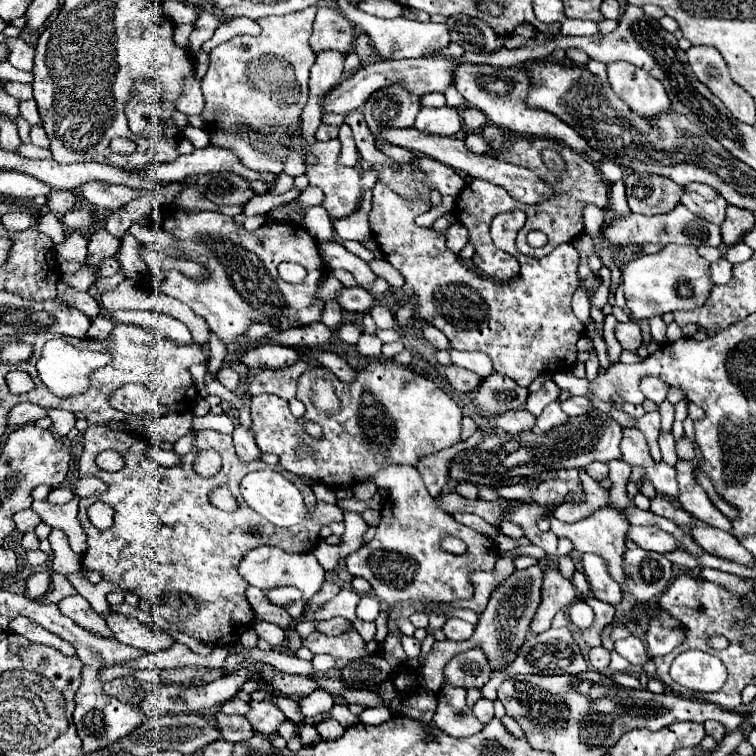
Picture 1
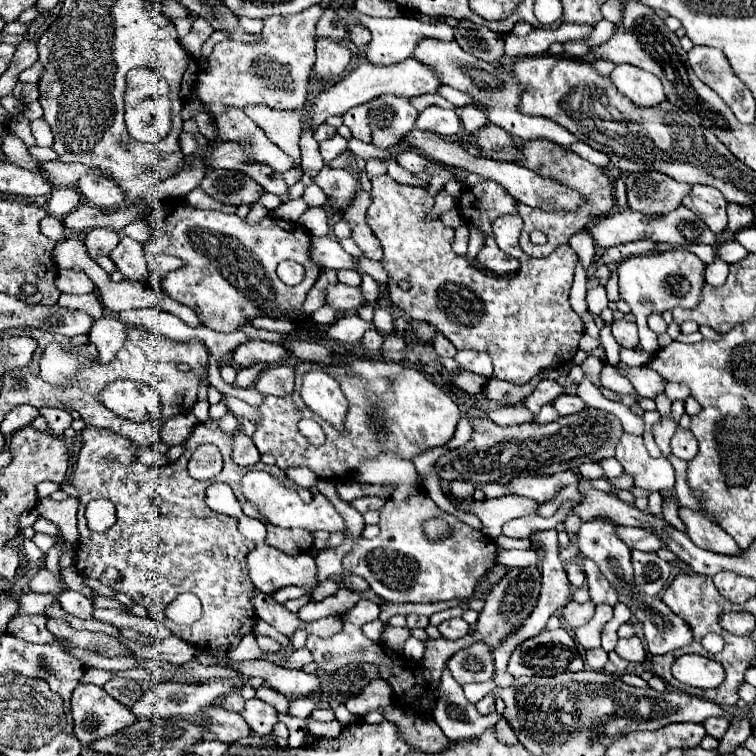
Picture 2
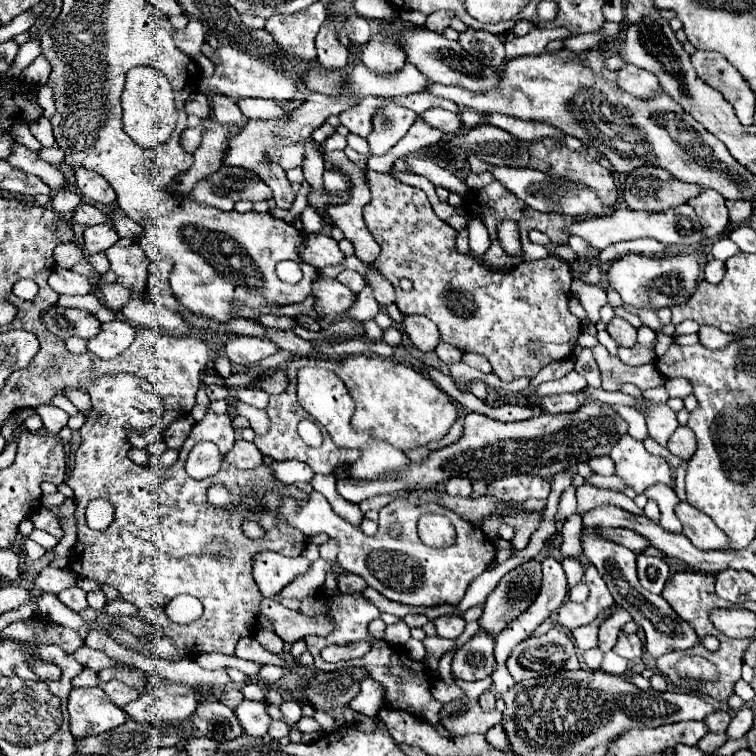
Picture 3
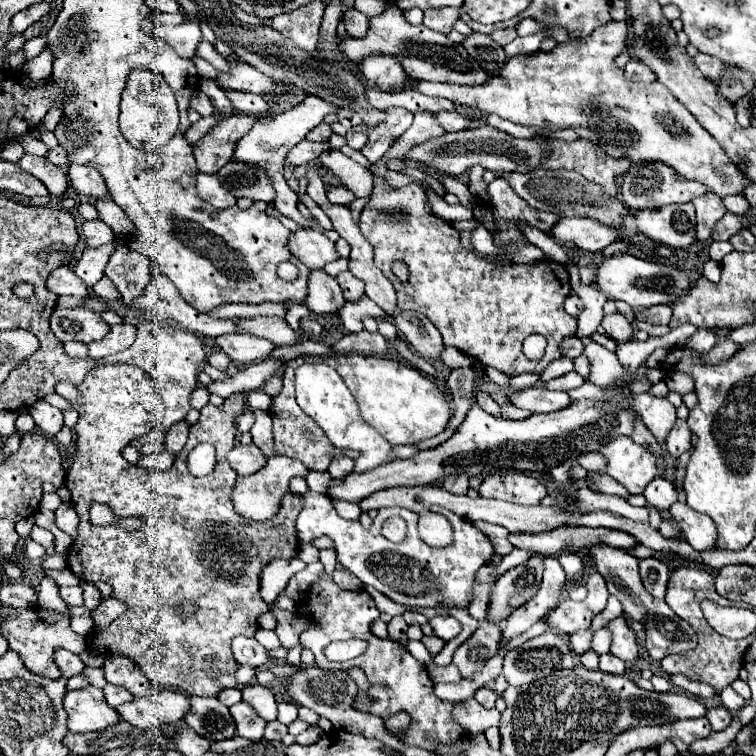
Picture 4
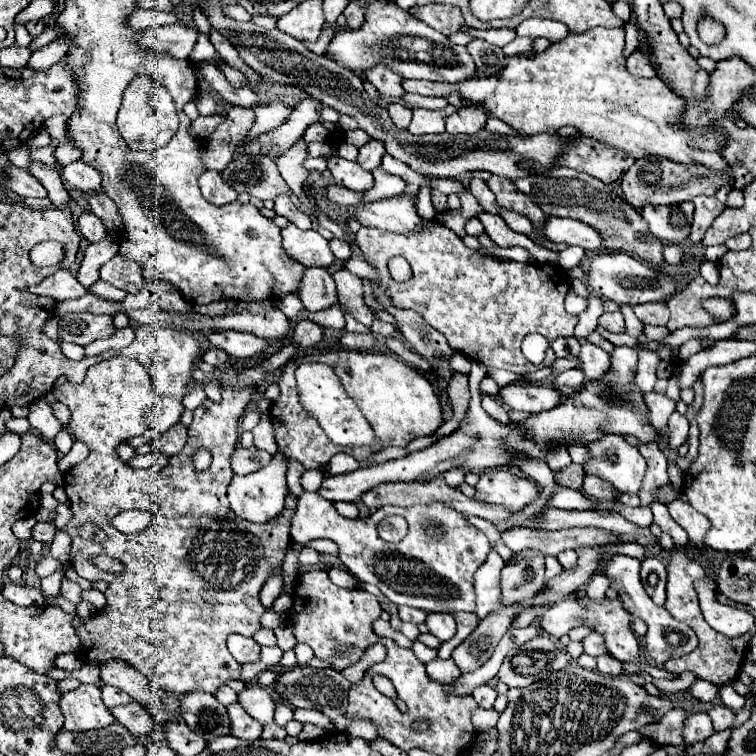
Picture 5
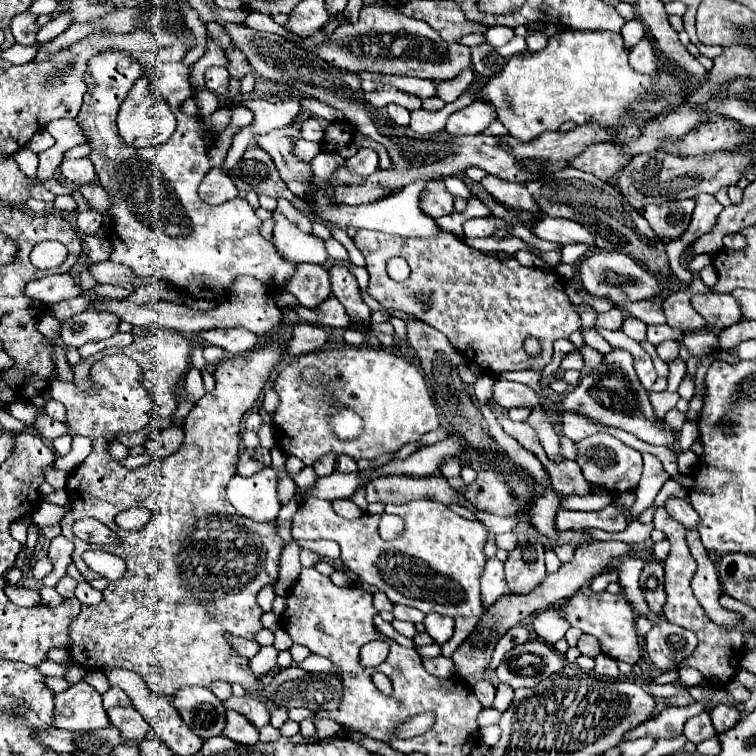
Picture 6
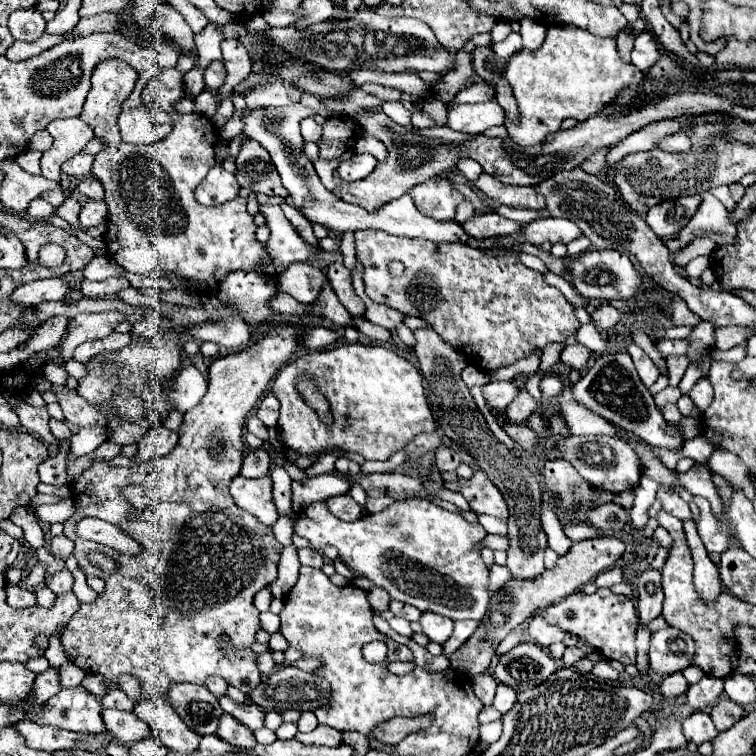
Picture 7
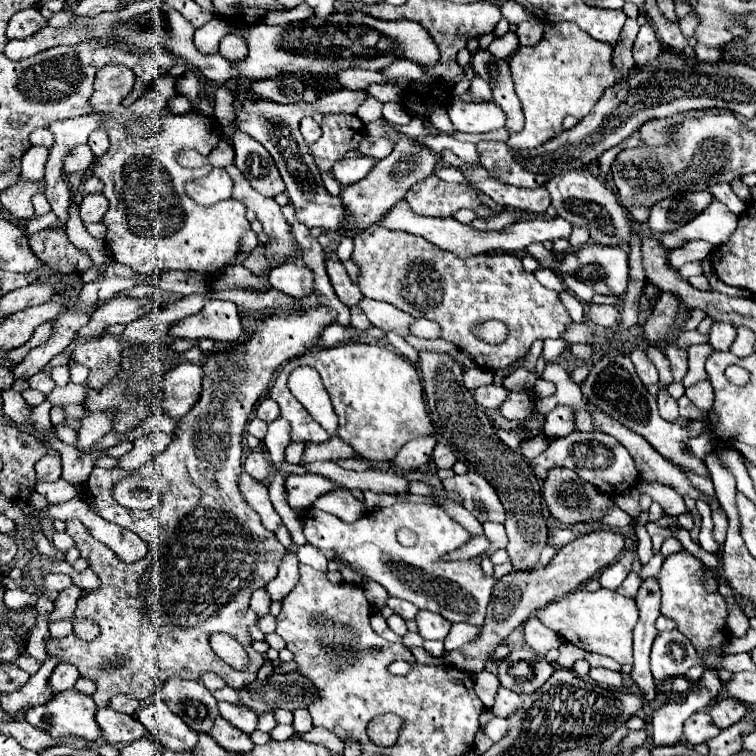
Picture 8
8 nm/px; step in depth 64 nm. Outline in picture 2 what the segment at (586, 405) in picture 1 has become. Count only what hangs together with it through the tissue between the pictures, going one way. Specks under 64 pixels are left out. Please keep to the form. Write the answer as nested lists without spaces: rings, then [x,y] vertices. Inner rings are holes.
[[[562,394],[558,398],[552,400],[552,406],[556,408],[556,412],[562,416],[562,414],[574,414],[574,412],[580,412],[586,408],[584,400],[578,398],[578,396],[572,396],[572,394]]]

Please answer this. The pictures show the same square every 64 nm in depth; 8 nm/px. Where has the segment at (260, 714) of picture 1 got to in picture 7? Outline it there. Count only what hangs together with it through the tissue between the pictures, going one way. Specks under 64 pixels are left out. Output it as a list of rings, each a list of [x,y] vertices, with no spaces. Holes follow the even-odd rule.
[[[224,714],[220,718],[220,724],[218,724],[218,730],[216,730],[216,736],[232,746],[238,746],[238,748],[254,748],[256,746],[256,740],[254,740],[254,734],[252,730],[248,730],[246,726],[242,726],[238,720],[234,720],[232,716]]]

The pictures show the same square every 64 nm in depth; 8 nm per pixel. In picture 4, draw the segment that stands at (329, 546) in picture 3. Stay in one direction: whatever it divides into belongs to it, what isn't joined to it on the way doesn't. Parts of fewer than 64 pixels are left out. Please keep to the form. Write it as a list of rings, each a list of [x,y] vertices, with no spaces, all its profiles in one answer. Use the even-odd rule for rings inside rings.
[[[322,549],[319,553],[319,559],[323,563],[324,571],[332,576],[332,572],[336,569],[337,565],[337,554],[336,551],[332,549]]]

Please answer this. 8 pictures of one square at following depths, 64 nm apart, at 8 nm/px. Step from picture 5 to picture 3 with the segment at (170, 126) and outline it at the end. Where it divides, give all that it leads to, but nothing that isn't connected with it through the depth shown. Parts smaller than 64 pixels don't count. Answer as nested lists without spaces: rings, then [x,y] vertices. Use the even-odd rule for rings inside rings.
[[[138,66],[126,74],[126,88],[122,92],[122,130],[142,148],[162,146],[178,122],[174,94],[164,74],[154,68]]]

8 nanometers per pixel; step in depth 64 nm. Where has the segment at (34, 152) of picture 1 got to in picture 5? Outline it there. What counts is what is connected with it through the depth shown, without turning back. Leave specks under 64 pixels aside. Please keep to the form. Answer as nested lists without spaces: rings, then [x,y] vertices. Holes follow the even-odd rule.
[[[72,144],[56,148],[56,160],[60,166],[66,166],[66,164],[78,160],[80,156],[82,156],[82,148],[72,148]]]

